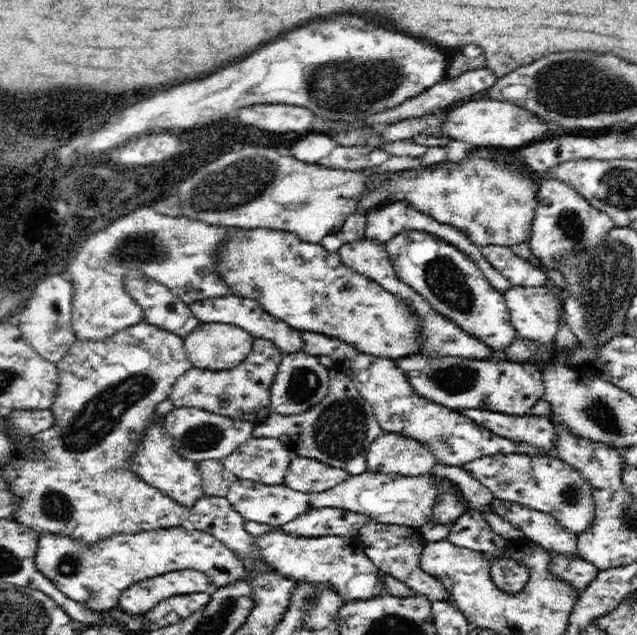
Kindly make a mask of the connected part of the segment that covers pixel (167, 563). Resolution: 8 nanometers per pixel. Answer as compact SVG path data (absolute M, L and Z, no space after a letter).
M187 524L178 527L160 528L152 531L130 531L130 533L114 534L111 538L95 542L94 546L75 540L69 536L49 533L39 534L38 548L35 559L37 568L45 577L65 594L67 598L77 601L89 609L105 611L119 606L121 595L136 583L169 572L193 569L203 572L209 578L213 589L223 589L235 585L244 578L247 572L242 564L242 557L238 557L209 533L203 533L190 528Z

